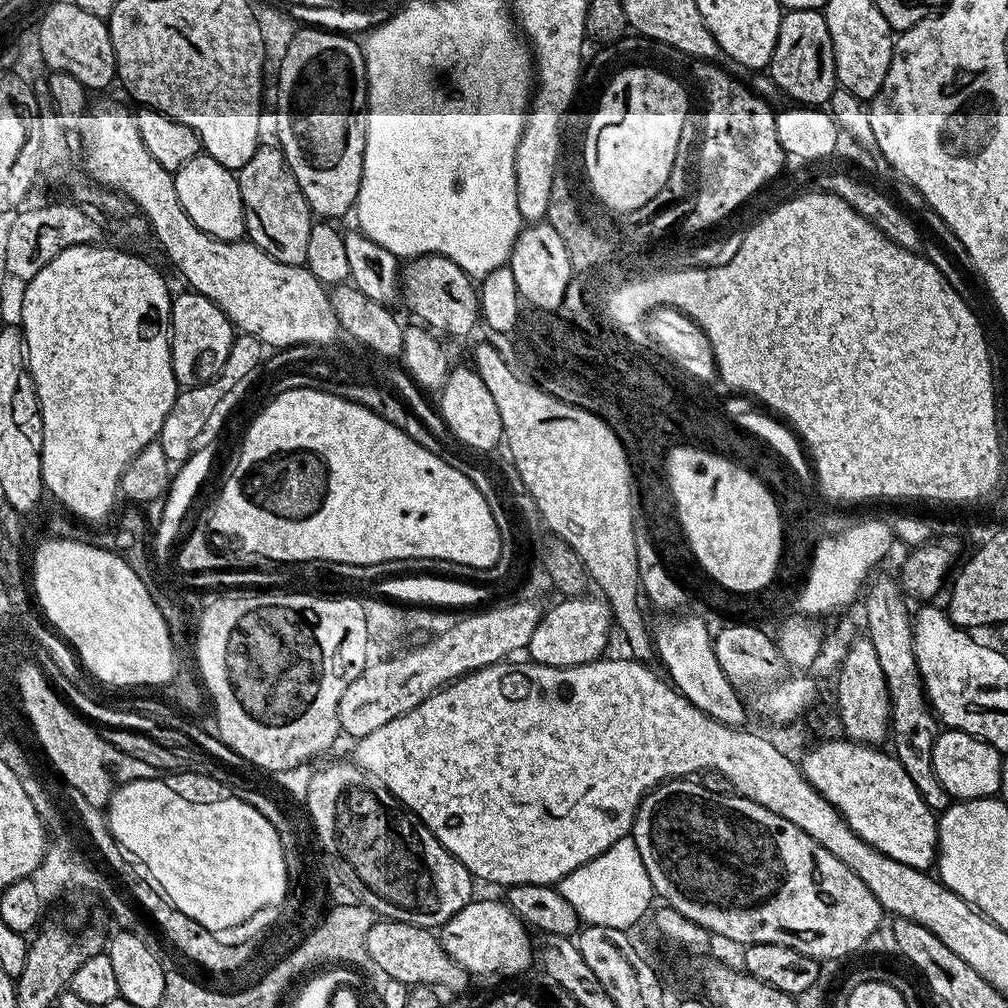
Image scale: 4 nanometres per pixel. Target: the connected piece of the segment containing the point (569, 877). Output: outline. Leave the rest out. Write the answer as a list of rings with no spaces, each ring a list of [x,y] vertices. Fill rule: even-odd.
[[[622,839],[559,880],[562,898],[574,906],[585,925],[597,924],[632,930],[643,918],[648,903],[654,900],[654,893],[650,874],[646,874],[646,866],[633,848],[631,839]]]

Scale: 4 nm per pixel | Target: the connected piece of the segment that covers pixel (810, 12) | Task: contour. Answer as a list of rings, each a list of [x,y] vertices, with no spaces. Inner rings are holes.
[[[815,8],[789,9],[781,15],[778,42],[768,67],[768,76],[773,85],[804,106],[822,106],[829,103],[837,87],[836,63],[829,26],[823,11]]]

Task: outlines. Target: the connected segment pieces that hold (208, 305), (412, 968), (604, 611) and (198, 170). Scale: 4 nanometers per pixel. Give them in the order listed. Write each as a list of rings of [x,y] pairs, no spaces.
[[[191,290],[176,292],[172,298],[172,369],[176,383],[181,389],[196,388],[199,384],[209,384],[226,358],[230,358],[230,346],[234,339],[234,325],[218,305],[210,302],[202,294]]]
[[[387,918],[377,919],[374,926],[370,926],[370,934],[366,934],[366,950],[368,951],[369,961],[380,972],[385,972],[383,975],[390,980],[397,980],[409,986],[417,984],[427,984],[435,986],[437,989],[449,988],[452,994],[463,993],[469,987],[470,973],[458,966],[458,962],[454,962],[446,954],[446,950],[440,944],[440,937],[435,931],[427,928],[419,928],[413,924],[406,922],[398,922]]]
[[[581,594],[561,599],[552,609],[540,617],[537,629],[530,637],[527,655],[531,663],[545,664],[555,668],[569,668],[579,664],[588,664],[605,655],[604,647],[608,644],[608,635],[614,632],[612,612],[607,602],[599,595]]]
[[[210,155],[195,156],[182,170],[174,173],[174,190],[178,194],[178,202],[182,210],[206,234],[219,240],[244,240],[244,207],[242,194],[236,181],[237,173],[233,169],[222,166]]]

